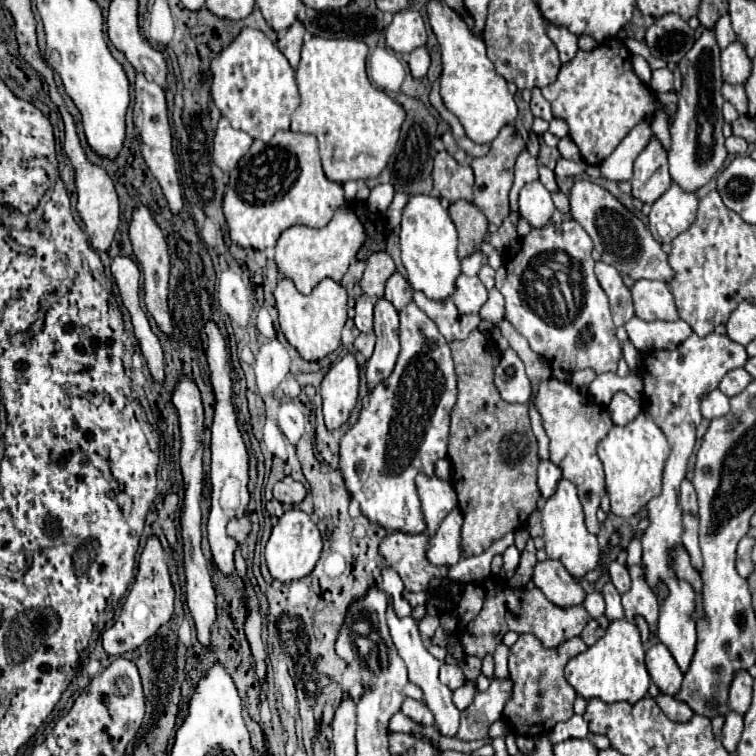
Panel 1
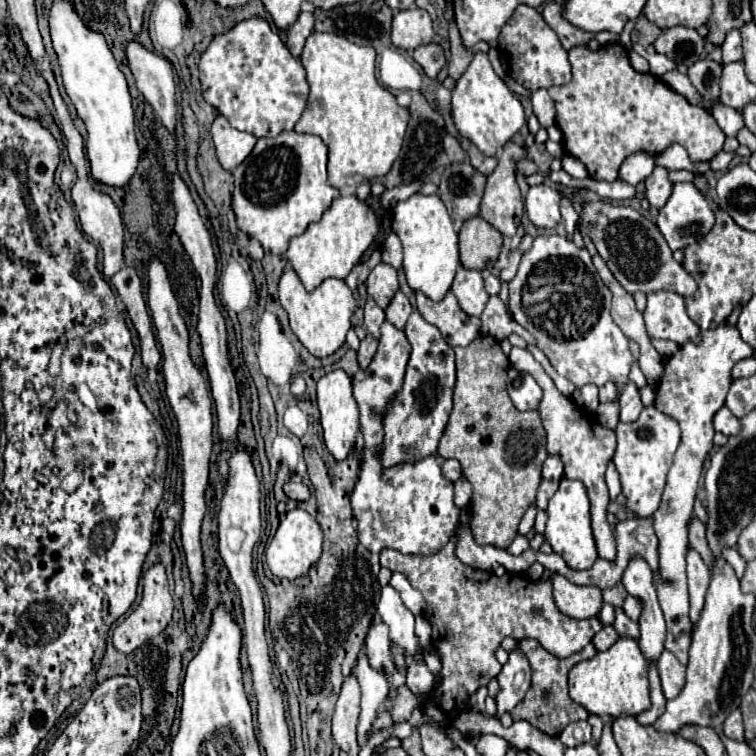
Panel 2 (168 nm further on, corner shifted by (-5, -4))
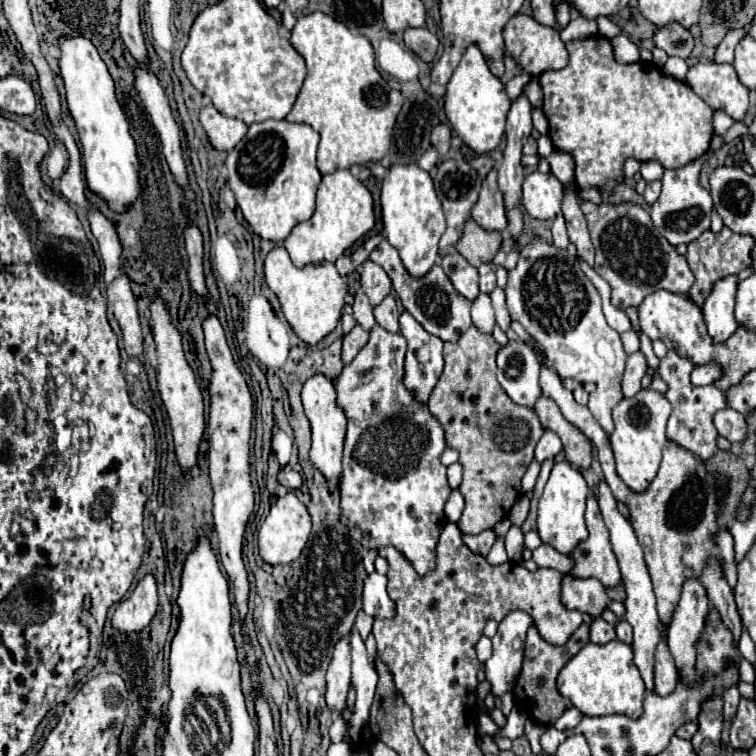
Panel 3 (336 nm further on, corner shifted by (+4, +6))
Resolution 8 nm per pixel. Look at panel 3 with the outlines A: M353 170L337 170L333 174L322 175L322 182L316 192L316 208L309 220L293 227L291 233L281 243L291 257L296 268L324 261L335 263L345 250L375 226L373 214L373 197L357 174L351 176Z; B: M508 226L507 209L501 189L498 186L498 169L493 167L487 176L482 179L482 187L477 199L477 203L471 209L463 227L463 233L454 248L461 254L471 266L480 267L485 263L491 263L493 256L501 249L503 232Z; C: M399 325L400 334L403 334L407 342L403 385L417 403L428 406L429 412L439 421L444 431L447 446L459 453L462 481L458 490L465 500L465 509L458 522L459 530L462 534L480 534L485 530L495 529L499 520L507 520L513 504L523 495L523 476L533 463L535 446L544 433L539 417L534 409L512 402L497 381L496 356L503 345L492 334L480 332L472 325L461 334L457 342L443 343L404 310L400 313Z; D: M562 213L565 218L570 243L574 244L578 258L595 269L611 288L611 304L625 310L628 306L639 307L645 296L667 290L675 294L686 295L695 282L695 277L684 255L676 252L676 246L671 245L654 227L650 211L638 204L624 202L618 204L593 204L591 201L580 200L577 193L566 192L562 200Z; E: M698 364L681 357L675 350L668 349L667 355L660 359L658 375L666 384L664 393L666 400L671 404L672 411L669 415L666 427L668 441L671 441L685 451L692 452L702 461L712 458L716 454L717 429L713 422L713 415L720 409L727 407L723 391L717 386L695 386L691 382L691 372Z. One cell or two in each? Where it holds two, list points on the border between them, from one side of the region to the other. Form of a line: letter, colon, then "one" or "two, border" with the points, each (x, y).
A: one
B: two, border (470, 218), (486, 229), (502, 232)
C: two, border (444, 343), (442, 348), (443, 368), (428, 395), (426, 403)
D: two, border (580, 200), (580, 211), (584, 216), (595, 252), (594, 267)
E: one

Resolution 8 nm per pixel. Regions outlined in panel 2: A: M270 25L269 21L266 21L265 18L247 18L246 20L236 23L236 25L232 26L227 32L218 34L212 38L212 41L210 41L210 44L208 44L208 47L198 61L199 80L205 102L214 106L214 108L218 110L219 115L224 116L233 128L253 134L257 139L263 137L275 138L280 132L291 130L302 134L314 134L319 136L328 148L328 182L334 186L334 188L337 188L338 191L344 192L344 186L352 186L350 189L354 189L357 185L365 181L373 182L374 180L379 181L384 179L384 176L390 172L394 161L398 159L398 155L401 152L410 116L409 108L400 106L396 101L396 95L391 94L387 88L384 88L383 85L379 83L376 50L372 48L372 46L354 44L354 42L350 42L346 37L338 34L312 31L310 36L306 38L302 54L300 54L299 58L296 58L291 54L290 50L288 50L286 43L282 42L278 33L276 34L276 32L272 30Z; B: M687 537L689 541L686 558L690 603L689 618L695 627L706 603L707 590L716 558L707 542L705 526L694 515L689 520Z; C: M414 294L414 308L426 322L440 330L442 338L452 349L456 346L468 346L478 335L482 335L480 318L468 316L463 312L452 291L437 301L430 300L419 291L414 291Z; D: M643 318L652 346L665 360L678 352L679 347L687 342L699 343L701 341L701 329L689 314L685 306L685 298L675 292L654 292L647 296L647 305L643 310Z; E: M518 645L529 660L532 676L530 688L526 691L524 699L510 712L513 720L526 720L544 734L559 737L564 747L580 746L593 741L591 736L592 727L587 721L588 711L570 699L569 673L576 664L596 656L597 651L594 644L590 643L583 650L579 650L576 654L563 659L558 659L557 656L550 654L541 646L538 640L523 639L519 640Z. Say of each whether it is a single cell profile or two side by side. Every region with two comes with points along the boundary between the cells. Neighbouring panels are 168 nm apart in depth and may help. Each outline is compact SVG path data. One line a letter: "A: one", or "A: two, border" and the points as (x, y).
A: two, border (299, 58), (305, 70), (308, 95), (301, 111), (301, 116), (294, 124), (294, 129)
B: two, border (689, 547), (697, 552), (711, 572)
C: one
D: two, border (651, 339), (653, 337), (668, 339), (678, 347)
E: two, border (586, 721), (581, 719), (572, 721), (559, 736)

